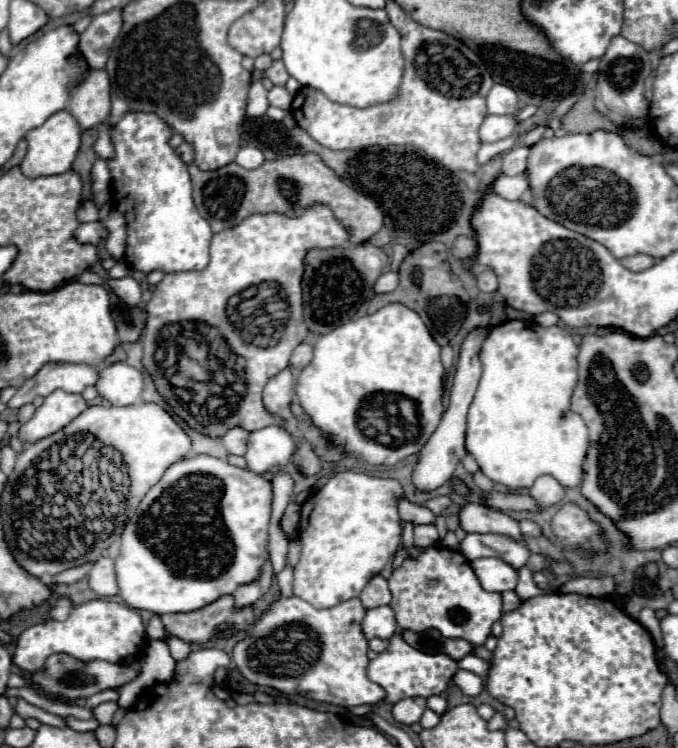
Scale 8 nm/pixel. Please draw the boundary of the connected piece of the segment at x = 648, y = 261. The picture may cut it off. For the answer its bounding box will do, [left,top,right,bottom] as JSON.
[620,253,654,271]

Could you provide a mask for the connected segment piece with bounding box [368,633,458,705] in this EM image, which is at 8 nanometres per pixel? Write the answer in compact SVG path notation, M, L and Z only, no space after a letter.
M394 633L390 639L390 647L382 653L378 653L376 659L368 665L368 677L378 683L386 691L386 703L394 705L400 699L406 697L430 697L440 695L448 687L448 681L458 671L458 663L452 657L446 657L446 653L422 653L406 641L402 641L402 633Z

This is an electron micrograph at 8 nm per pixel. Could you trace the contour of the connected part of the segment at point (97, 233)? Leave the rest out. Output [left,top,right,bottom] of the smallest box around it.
[76,221,108,245]

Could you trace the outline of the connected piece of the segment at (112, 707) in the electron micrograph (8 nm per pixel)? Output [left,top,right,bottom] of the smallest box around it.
[92,701,118,725]

